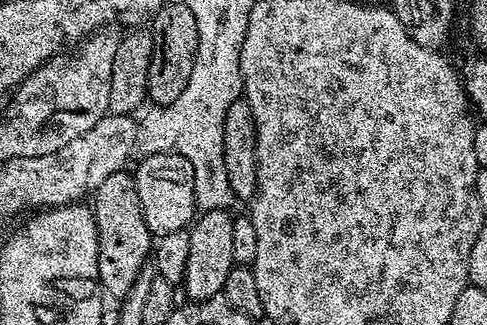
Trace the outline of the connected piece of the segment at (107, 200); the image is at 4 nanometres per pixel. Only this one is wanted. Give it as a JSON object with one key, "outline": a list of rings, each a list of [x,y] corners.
{"outline":[[[126,169],[113,172],[97,188],[93,195],[93,213],[97,228],[97,272],[100,287],[115,300],[122,300],[129,288],[137,280],[137,276],[145,269],[146,260],[153,250],[153,236],[145,224],[145,216],[141,212],[141,200],[137,196],[137,184],[134,173]]]}

